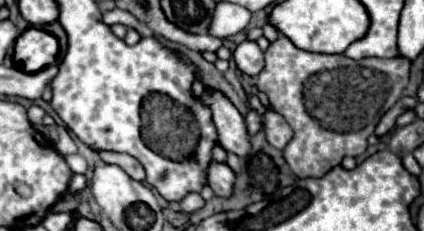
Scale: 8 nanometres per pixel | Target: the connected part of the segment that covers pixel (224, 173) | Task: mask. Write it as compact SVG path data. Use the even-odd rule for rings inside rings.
M213 161L207 169L207 185L215 191L219 197L229 197L231 189L235 183L235 173L227 163L217 163Z

